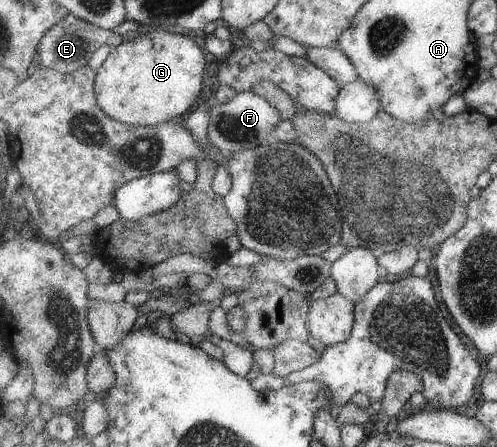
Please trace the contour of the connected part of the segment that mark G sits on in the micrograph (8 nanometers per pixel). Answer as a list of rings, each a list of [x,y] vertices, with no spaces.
[[[164,30],[155,31],[152,35],[139,33],[136,38],[110,50],[106,60],[97,69],[95,95],[99,107],[111,119],[137,127],[153,127],[159,123],[171,122],[193,109],[193,105],[197,105],[197,99],[201,97],[201,91],[205,87],[205,69],[205,51],[195,43],[195,39]]]

